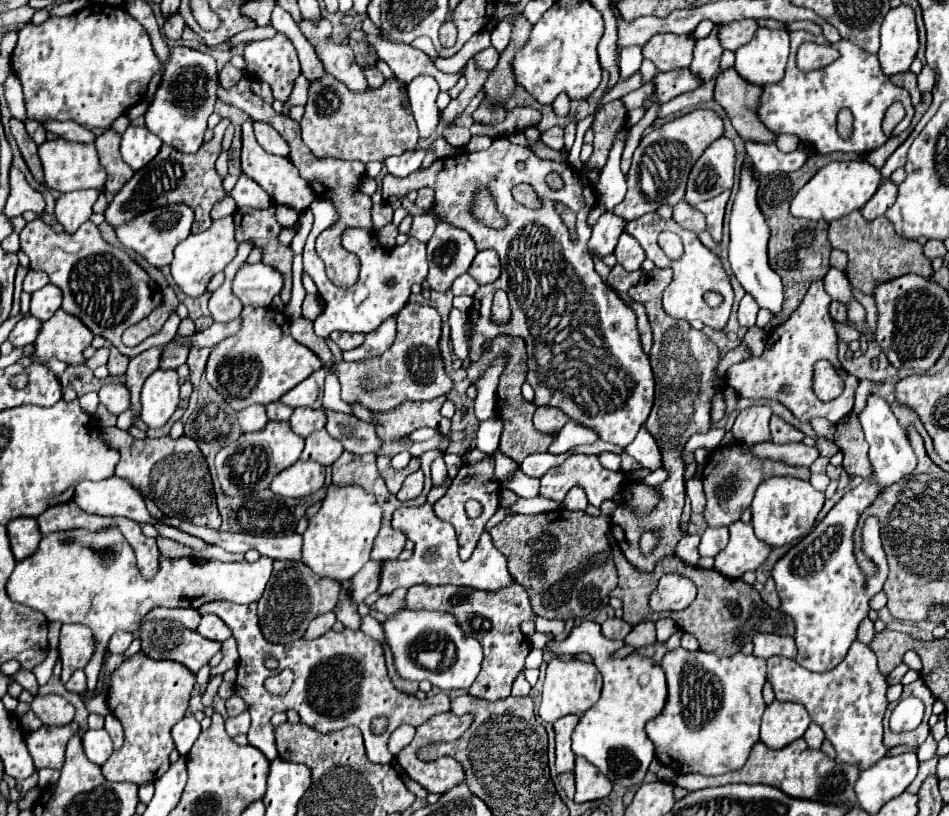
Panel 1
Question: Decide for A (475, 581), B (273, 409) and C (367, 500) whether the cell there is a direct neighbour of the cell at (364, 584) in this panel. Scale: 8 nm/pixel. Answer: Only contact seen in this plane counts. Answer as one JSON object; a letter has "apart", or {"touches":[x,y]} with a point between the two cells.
{"A":{"touches":[379,575]},"B":"apart","C":{"touches":[360,569]}}

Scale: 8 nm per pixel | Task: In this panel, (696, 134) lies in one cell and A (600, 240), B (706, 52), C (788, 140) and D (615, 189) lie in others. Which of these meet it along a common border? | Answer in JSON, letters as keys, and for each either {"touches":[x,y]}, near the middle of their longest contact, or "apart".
{"A":{"touches":[619,215]},"B":"apart","C":"apart","D":{"touches":[624,195]}}

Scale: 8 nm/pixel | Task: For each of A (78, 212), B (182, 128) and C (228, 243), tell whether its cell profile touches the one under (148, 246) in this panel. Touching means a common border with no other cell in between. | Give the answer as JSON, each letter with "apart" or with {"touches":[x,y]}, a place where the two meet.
{"A":"apart","B":"apart","C":{"touches":[175,246]}}

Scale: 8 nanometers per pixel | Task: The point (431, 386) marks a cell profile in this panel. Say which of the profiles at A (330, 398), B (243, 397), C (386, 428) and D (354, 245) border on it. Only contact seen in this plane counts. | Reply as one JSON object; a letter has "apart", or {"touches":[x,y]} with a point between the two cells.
{"A":{"touches":[339,387]},"B":{"touches":[304,346]},"C":{"touches":[409,401]},"D":{"touches":[314,331]}}

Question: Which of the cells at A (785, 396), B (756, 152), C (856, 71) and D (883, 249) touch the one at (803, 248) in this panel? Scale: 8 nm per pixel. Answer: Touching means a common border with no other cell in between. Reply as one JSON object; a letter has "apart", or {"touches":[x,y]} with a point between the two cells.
{"A":{"touches":[798,305]},"B":{"touches":[784,171]},"C":{"touches":[829,152]},"D":{"touches":[827,235]}}

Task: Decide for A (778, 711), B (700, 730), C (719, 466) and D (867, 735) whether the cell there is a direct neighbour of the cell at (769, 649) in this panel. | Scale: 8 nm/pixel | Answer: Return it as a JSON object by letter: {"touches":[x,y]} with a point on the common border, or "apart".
{"A":"apart","B":{"touches":[758,656]},"C":"apart","D":{"touches":[781,656]}}

